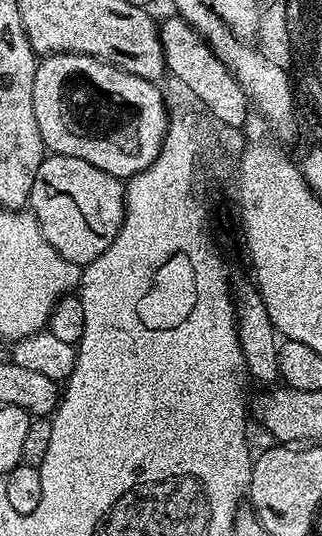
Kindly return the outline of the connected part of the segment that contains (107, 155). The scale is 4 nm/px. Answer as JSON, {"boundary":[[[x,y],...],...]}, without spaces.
{"boundary":[[[56,53],[39,58],[32,109],[47,152],[80,157],[112,177],[129,181],[160,153],[166,140],[166,103],[153,79],[136,77],[91,55]]]}

